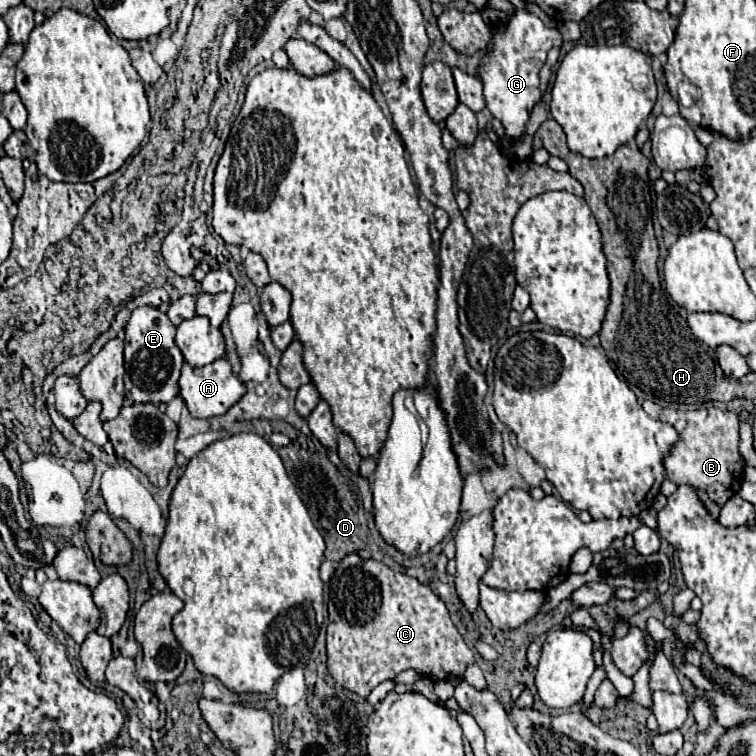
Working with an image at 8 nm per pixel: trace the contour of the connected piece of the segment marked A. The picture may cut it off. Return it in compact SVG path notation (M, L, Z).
M218 358L208 366L202 368L194 368L190 364L182 366L182 374L178 380L178 396L186 402L190 414L194 418L212 418L212 416L222 416L228 412L228 408L232 408L242 394L246 392L246 386L236 378L236 374L232 372L230 364L226 358Z

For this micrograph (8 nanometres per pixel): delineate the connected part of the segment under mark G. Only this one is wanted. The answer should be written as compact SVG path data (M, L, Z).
M516 10L508 24L496 24L492 26L492 32L494 46L480 68L484 98L492 116L496 116L504 126L504 140L518 140L526 130L526 122L534 104L538 104L542 98L538 88L538 72L546 62L548 50L562 44L562 36L556 28L544 26L540 18L526 10Z

